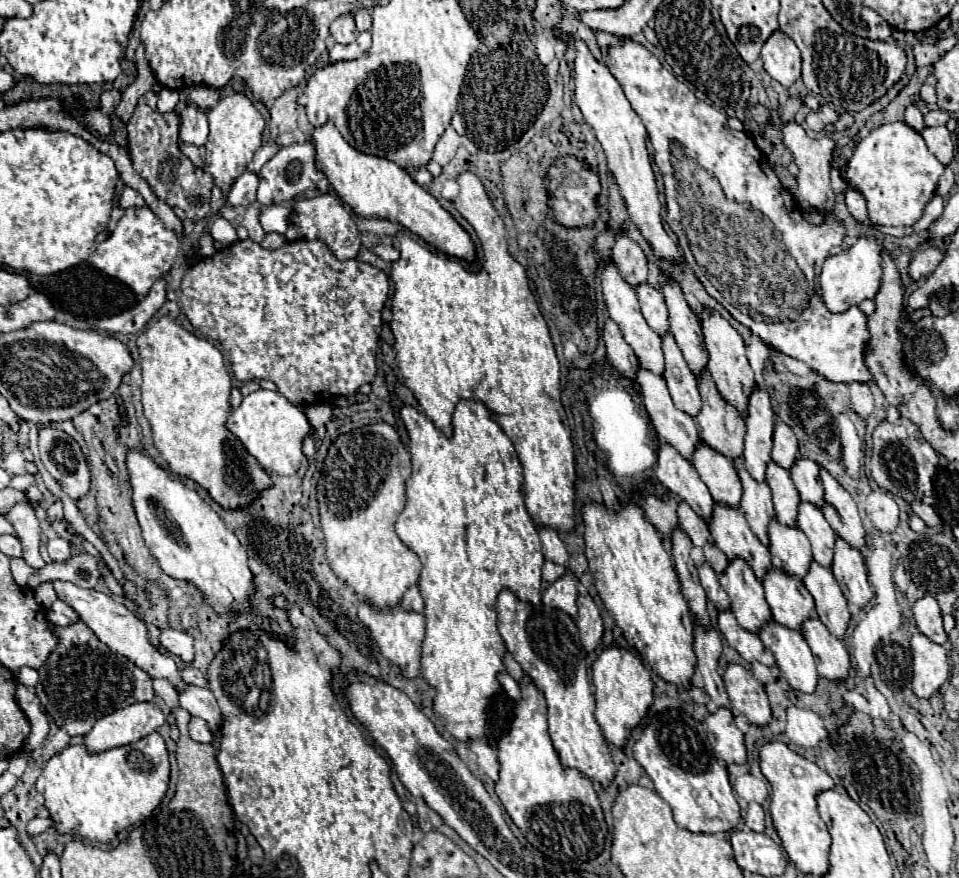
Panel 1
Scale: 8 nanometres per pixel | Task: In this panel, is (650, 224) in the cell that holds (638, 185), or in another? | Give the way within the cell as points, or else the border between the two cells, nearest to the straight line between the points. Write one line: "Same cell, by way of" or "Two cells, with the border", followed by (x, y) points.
Same cell, by way of (651, 203)

